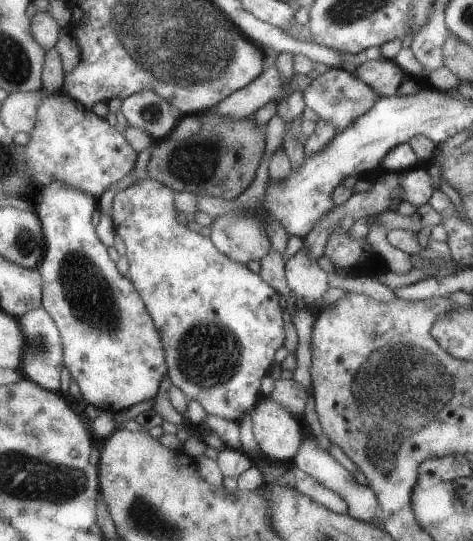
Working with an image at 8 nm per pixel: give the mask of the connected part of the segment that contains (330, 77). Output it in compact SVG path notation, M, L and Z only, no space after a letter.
M330 68L320 74L311 81L303 95L306 106L316 111L319 119L334 125L339 133L351 127L352 122L367 113L379 99L378 93L367 82L345 68Z

